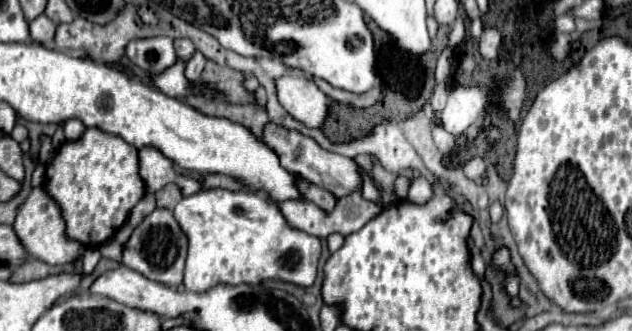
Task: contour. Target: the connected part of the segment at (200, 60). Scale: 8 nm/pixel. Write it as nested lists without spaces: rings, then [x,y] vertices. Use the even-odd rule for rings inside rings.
[[[199,51],[187,61],[187,65],[185,65],[185,77],[187,77],[189,85],[195,85],[195,83],[199,81],[201,71],[203,71],[203,67],[205,67],[205,61],[207,61],[207,59],[205,59]]]

